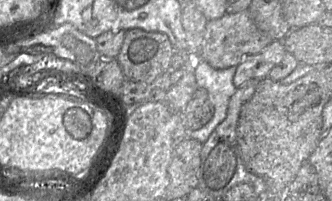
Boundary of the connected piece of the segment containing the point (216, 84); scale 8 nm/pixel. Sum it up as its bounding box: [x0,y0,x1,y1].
[190,60,237,143]

